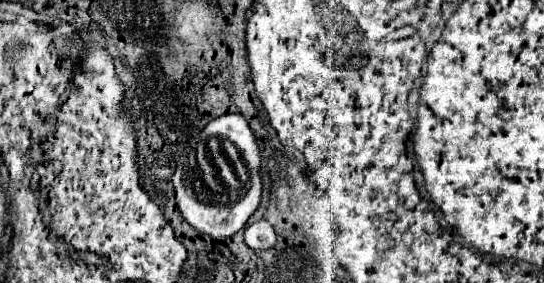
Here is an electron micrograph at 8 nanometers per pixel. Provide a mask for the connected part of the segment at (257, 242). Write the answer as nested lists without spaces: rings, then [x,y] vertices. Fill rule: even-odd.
[[[259,220],[259,222],[251,224],[251,226],[245,230],[243,240],[245,240],[245,244],[247,244],[253,252],[259,254],[259,252],[271,248],[271,246],[275,244],[277,236],[275,236],[273,226],[271,226],[267,220]]]

